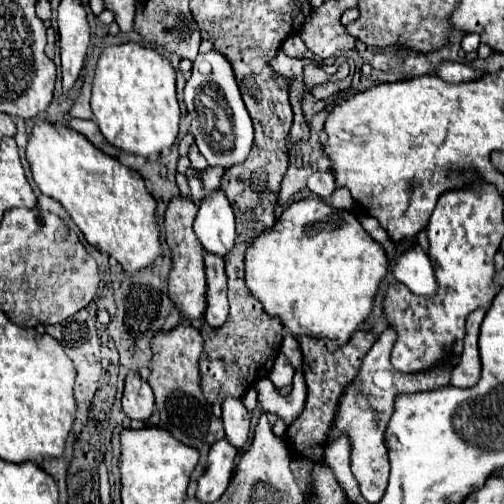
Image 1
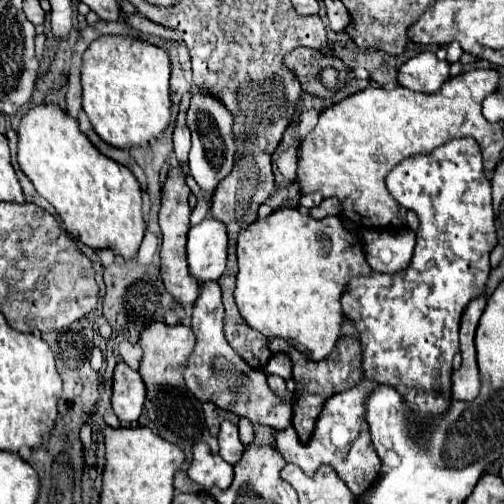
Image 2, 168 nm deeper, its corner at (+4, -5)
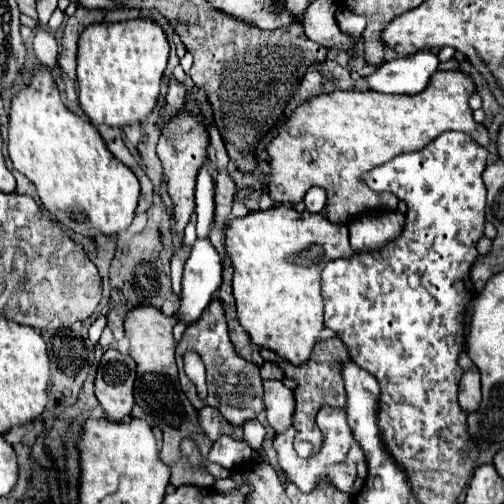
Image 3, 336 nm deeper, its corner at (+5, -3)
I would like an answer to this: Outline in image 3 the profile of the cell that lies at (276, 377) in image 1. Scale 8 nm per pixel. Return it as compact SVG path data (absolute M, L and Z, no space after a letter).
M282 380L264 382L264 408L268 424L280 434L292 426L294 416L294 392L282 384Z

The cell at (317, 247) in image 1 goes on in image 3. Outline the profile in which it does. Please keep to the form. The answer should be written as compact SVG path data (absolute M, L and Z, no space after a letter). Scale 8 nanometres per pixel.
M278 206L232 218L224 244L234 268L234 298L240 326L256 346L274 350L290 364L304 364L324 328L320 272L330 260L352 256L348 226L332 224L322 214Z

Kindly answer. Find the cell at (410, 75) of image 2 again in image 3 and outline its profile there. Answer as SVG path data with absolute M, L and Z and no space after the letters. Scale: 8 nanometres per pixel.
M422 50L414 56L384 62L376 72L366 76L366 82L374 92L416 94L428 86L428 80L438 70L438 64L438 56Z

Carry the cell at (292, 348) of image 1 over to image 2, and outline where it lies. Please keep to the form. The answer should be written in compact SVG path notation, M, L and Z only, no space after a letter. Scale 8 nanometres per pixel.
M279 352L279 354L275 354L275 356L269 360L269 364L265 366L265 372L267 372L267 374L277 374L277 376L289 380L289 378L291 378L291 368L293 368L291 358L289 358L285 352Z

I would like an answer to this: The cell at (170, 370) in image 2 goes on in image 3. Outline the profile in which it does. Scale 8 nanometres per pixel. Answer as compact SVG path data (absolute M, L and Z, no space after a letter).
M142 304L140 308L132 308L132 312L126 314L124 332L126 332L126 338L130 340L128 352L136 362L136 376L138 376L134 384L134 400L148 416L152 416L152 420L164 434L160 458L164 464L170 464L170 472L172 472L170 484L174 488L182 484L212 486L216 478L210 474L202 474L204 470L188 464L188 460L184 460L184 454L180 452L180 442L184 438L192 438L200 452L210 452L212 440L204 436L204 430L200 428L198 410L188 402L186 394L180 394L180 388L178 388L178 368L174 360L176 342L172 338L172 328L176 322L178 322L176 316L164 316L158 308L142 306Z

